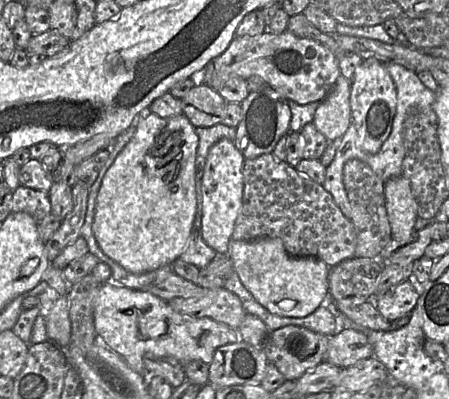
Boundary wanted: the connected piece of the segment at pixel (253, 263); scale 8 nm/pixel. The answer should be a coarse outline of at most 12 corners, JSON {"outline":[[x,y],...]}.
{"outline":[[280,238],[230,240],[263,307],[303,318],[327,304],[331,267]]}

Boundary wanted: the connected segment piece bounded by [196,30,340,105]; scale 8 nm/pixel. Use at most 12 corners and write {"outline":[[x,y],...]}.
{"outline":[[288,30],[236,36],[196,75],[263,79],[288,101],[325,99],[337,57]]}

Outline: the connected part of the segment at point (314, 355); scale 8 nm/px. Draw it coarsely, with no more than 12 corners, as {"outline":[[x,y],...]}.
{"outline":[[289,325],[263,350],[286,380],[325,360],[330,337]]}

